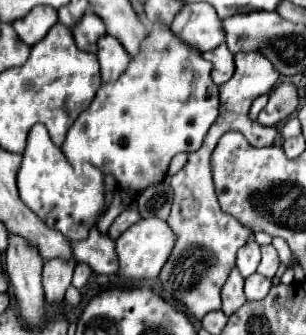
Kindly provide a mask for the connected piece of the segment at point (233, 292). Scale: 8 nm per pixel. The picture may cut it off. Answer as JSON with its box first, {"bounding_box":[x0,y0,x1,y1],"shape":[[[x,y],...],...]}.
{"bounding_box":[221,268,247,316],"shape":[[[233,268],[233,272],[229,274],[225,286],[223,286],[223,292],[221,292],[221,298],[223,298],[223,312],[227,316],[231,316],[237,308],[241,308],[247,300],[245,300],[245,294],[243,294],[243,276],[239,274],[237,268]]]}

